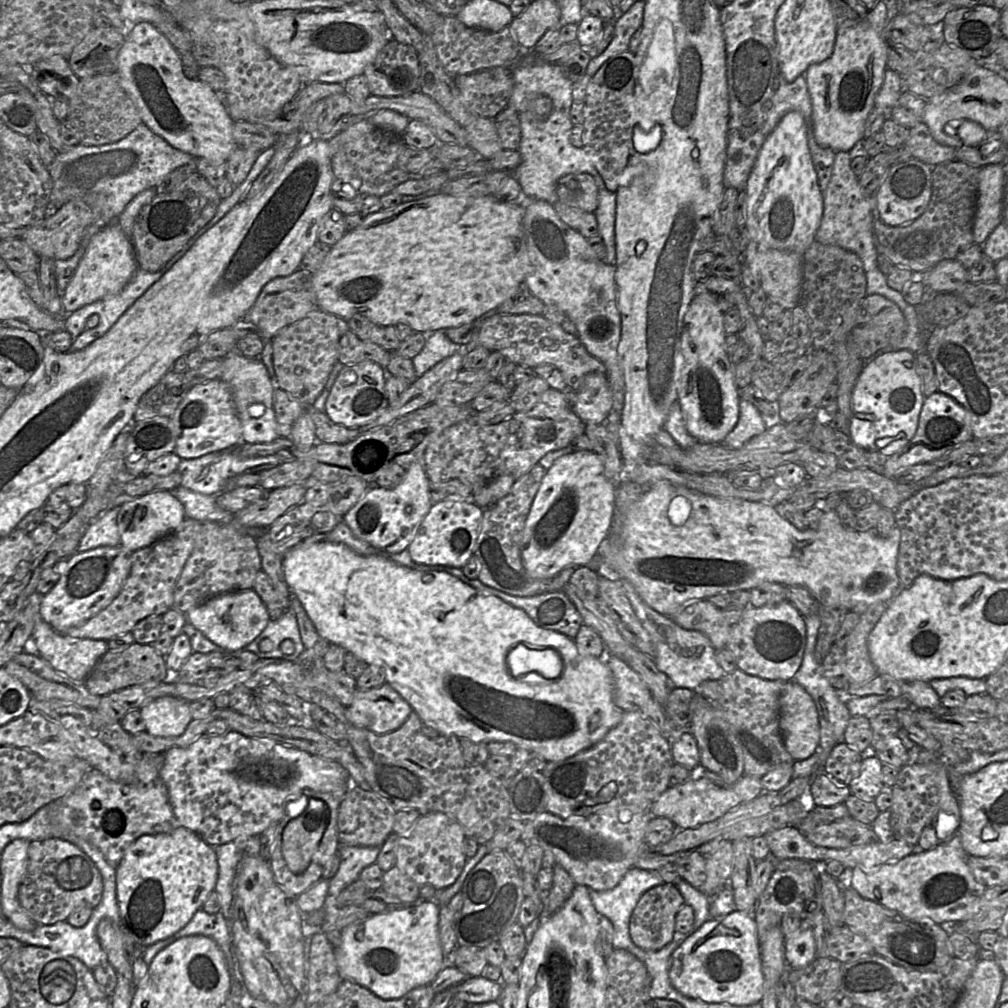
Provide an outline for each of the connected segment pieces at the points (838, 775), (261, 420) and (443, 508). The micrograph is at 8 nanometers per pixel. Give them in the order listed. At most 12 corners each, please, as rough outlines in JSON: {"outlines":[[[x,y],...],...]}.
{"outlines":[[[842,742],[829,753],[821,771],[849,786],[862,756]],[[233,350],[221,378],[245,443],[280,437],[265,364]],[[433,503],[407,550],[414,562],[462,568],[484,509]]]}

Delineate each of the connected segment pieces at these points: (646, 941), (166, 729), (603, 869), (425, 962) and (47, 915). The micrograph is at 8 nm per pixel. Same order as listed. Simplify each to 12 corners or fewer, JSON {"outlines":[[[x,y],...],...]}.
{"outlines":[[[674,884],[640,897],[632,942],[656,951],[674,938],[684,898]],[[173,696],[140,708],[145,730],[178,737],[192,721],[190,702]],[[650,811],[562,818],[521,840],[576,885],[607,891],[642,853]],[[439,908],[369,914],[335,948],[342,979],[383,1000],[446,966]],[[59,838],[33,840],[18,890],[38,923],[94,909],[92,859]]]}

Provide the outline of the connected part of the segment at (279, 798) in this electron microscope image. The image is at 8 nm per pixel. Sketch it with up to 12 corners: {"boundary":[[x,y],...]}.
{"boundary":[[235,730],[164,752],[181,827],[259,837],[335,760]]}

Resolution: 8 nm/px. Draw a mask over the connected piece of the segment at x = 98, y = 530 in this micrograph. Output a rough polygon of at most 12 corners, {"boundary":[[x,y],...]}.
{"boundary":[[116,506],[95,519],[77,552],[120,545]]}

